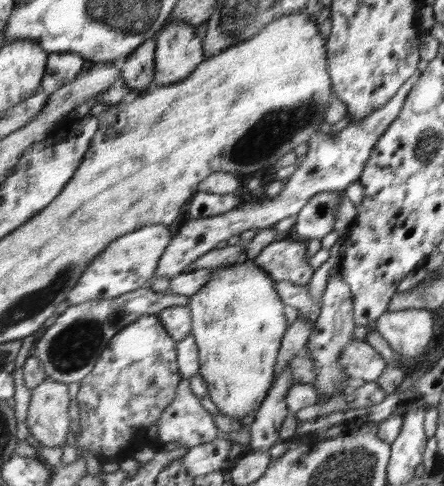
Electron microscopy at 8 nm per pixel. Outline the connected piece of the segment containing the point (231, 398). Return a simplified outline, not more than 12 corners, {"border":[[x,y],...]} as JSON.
{"border":[[252,261],[211,270],[190,333],[222,415],[273,386],[287,330],[277,282]]}

